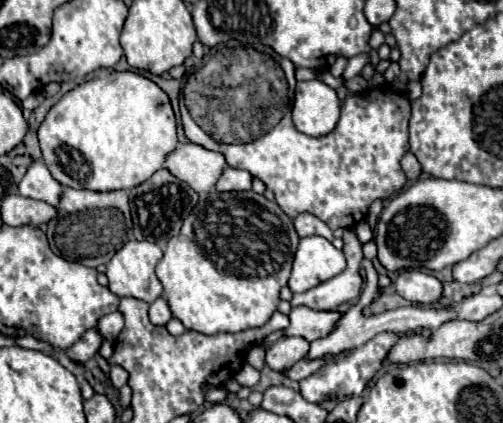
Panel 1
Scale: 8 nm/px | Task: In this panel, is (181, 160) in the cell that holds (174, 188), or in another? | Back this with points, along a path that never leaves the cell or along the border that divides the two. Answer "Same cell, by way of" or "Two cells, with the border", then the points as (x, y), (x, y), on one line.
Two cells, with the border (163, 168), (168, 169), (180, 181), (188, 183), (201, 196)

